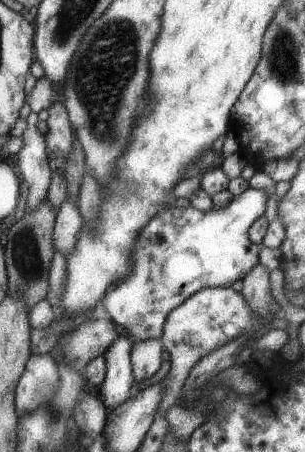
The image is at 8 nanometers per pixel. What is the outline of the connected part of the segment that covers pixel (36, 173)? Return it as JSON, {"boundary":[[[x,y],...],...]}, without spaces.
{"boundary":[[[31,111],[25,119],[25,129],[21,136],[22,144],[16,154],[23,186],[28,186],[25,211],[33,210],[46,197],[51,177],[44,136],[38,132],[38,123],[37,114]]]}

